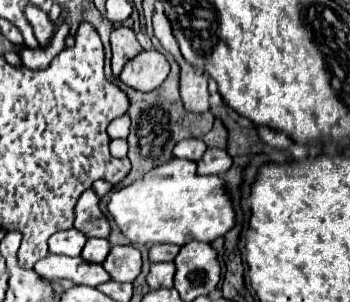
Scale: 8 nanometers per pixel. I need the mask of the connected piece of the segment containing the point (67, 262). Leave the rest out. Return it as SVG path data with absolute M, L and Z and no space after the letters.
M49 254L43 260L39 260L35 270L41 278L49 282L67 278L73 284L99 286L111 280L111 276L105 272L101 264L91 264L91 262L85 262L83 258L69 258L69 256L57 256L57 254Z

